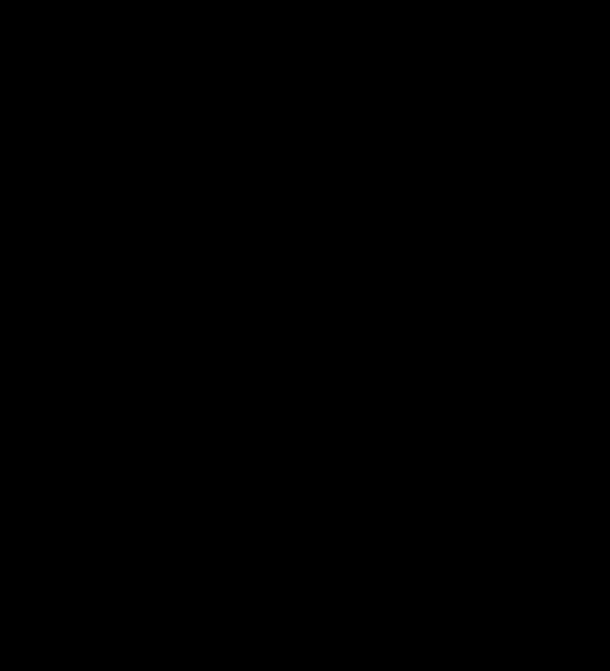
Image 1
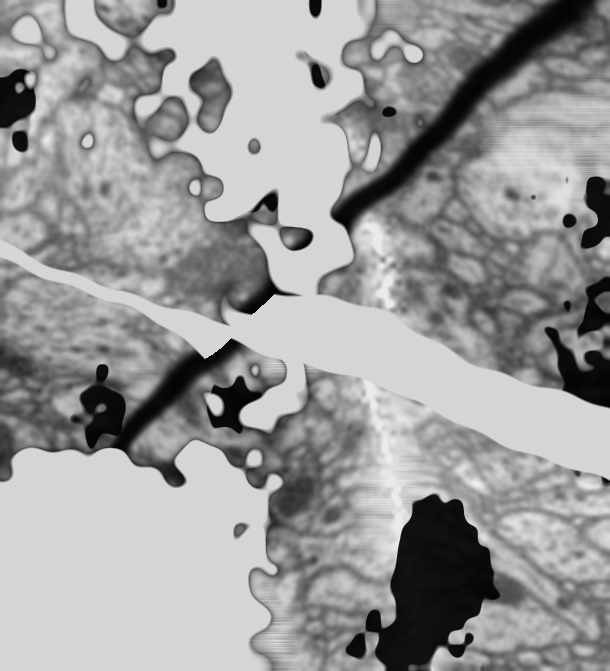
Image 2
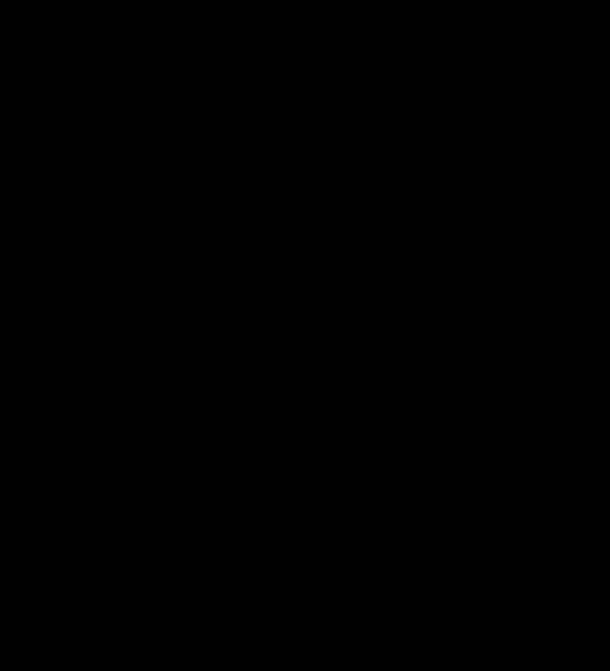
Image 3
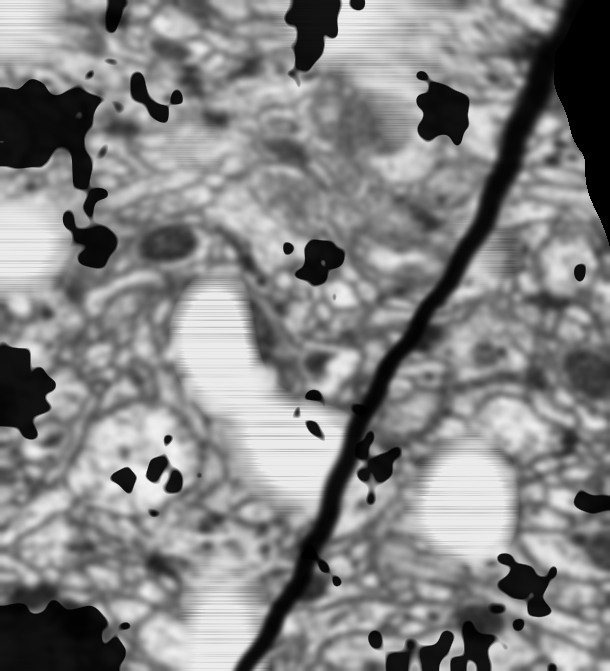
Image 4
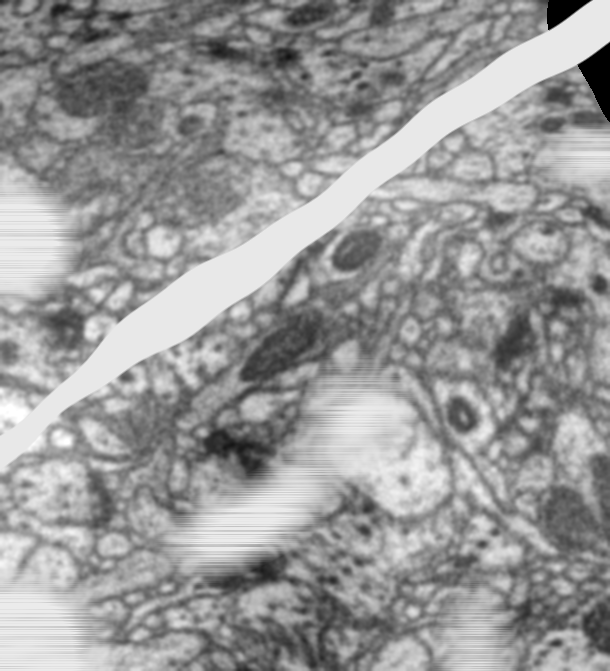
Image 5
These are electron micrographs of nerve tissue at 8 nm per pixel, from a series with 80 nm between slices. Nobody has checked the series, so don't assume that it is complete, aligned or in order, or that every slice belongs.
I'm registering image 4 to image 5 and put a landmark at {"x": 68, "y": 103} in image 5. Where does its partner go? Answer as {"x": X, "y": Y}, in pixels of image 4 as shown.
{"x": 403, "y": 135}

